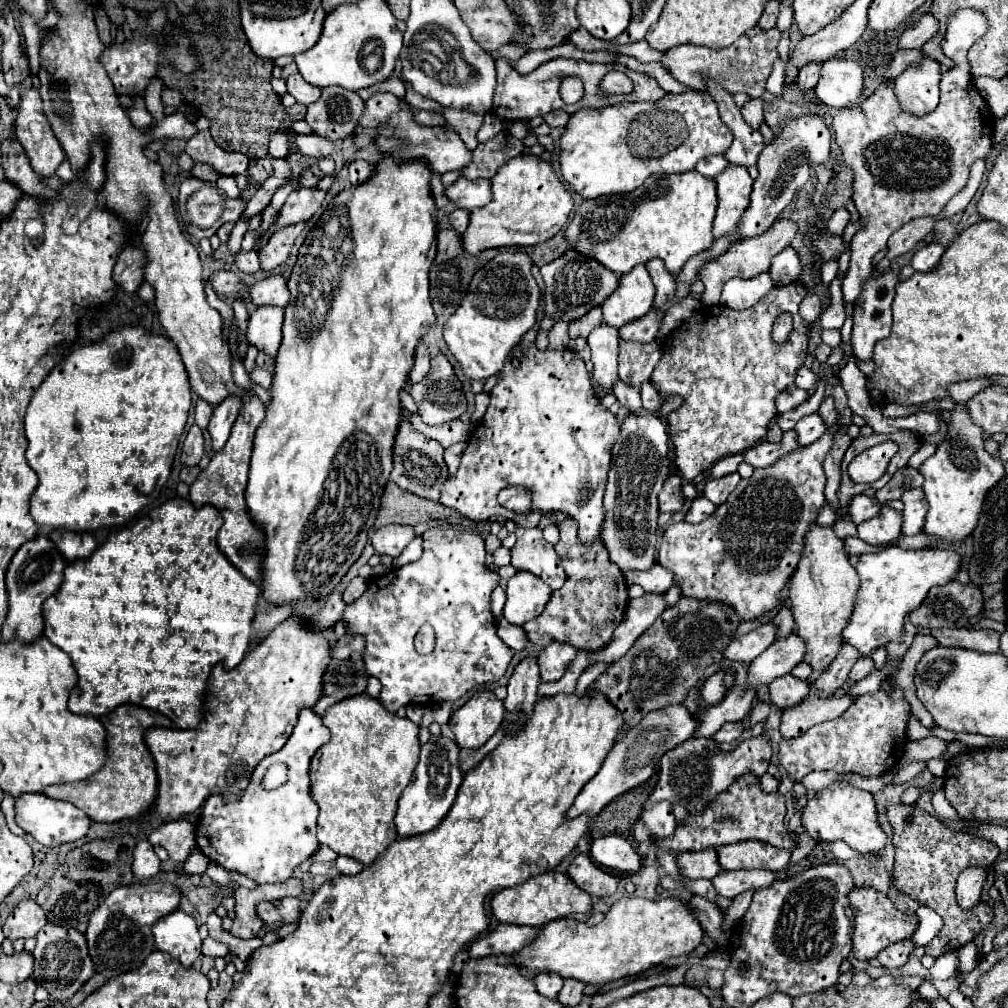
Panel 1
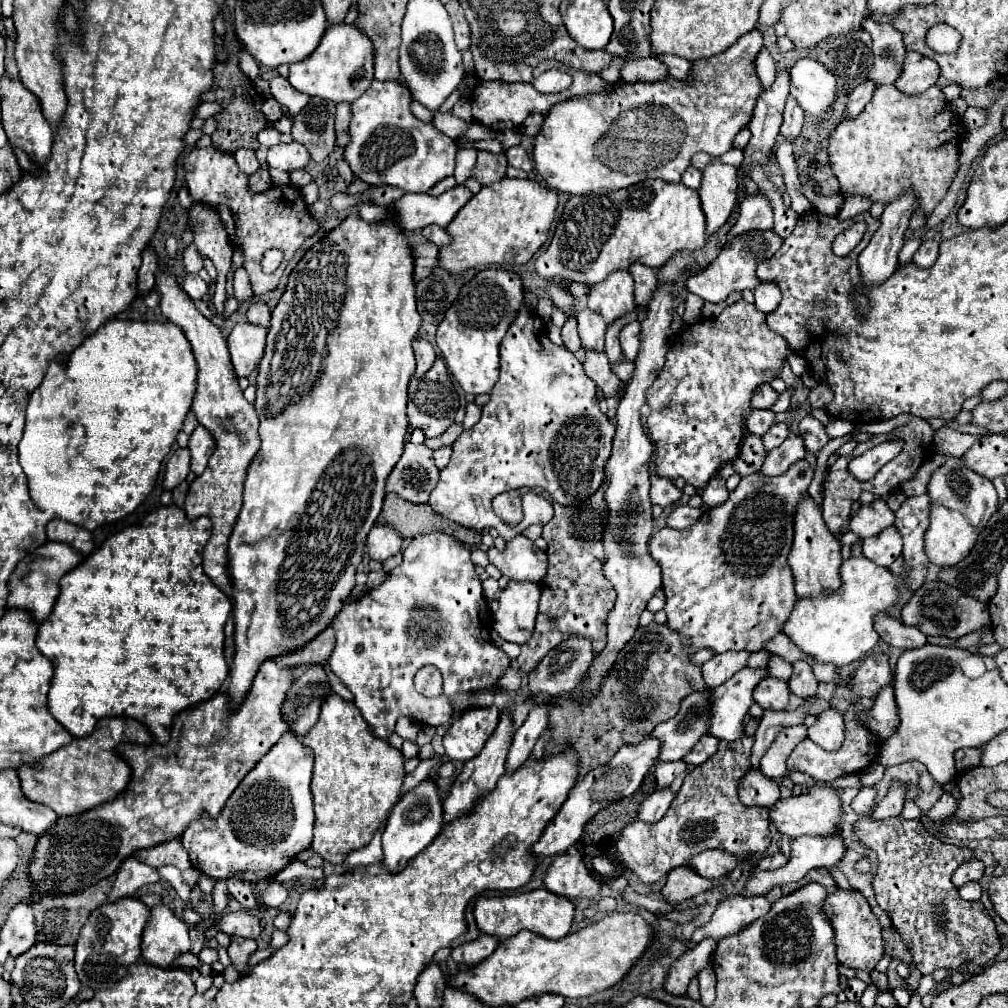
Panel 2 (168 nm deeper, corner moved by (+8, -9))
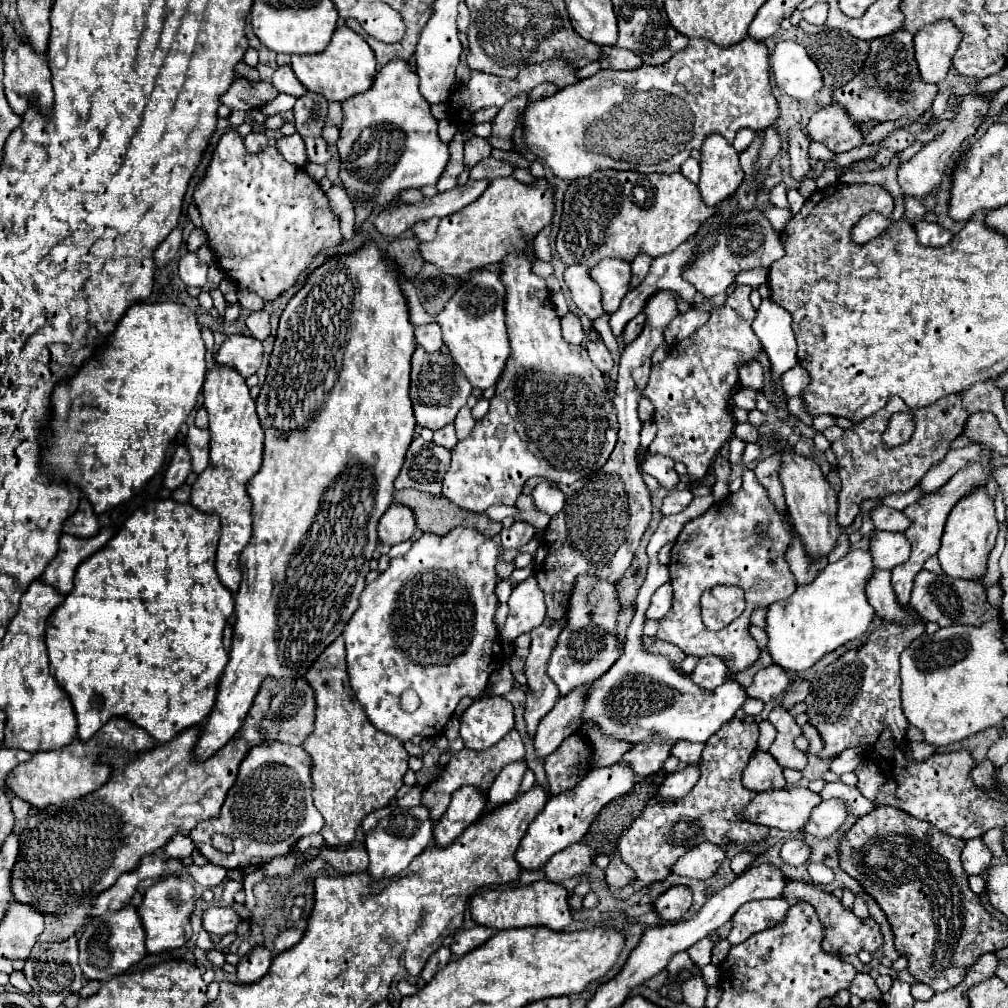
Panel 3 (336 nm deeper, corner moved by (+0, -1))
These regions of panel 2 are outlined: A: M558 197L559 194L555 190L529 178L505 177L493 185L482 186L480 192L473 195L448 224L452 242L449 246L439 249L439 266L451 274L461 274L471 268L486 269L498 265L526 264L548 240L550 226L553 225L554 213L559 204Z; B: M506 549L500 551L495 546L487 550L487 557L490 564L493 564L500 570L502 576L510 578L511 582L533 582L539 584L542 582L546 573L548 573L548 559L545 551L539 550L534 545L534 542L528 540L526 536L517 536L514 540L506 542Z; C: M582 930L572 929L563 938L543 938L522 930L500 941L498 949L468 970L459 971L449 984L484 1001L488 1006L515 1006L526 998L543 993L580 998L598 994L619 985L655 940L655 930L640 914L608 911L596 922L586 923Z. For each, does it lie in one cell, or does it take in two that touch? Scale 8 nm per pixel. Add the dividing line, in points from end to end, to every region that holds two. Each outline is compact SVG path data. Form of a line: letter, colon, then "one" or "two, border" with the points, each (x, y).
A: one
B: one
C: one

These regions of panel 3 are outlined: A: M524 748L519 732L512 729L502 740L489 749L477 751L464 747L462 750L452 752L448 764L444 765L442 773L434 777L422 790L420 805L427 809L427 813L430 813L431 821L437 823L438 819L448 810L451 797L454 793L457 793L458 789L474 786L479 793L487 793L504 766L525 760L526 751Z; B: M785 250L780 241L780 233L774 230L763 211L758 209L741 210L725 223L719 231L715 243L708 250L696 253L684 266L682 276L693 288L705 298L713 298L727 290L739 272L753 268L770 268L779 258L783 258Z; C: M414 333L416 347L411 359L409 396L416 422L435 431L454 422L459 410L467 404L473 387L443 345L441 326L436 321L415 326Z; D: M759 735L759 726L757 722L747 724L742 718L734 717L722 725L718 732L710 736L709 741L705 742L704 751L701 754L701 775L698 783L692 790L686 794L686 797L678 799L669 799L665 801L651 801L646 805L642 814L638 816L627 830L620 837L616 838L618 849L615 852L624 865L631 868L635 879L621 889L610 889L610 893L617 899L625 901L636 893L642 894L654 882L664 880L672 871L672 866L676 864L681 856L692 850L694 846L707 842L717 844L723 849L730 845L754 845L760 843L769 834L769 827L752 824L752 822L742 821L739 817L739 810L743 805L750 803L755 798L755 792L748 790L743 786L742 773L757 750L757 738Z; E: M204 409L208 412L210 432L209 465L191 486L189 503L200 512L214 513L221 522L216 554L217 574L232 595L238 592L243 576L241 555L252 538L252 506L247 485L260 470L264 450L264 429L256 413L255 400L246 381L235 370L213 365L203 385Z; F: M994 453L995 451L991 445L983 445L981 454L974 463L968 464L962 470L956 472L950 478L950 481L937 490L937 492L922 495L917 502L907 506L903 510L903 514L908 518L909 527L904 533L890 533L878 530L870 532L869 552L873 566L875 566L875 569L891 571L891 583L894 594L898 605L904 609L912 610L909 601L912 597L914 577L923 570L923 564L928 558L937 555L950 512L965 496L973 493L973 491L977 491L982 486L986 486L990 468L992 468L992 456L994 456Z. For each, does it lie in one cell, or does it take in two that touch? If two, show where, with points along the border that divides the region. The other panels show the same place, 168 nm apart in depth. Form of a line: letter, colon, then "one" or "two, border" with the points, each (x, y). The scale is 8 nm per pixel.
A: one
B: one
C: two, border (416, 343), (419, 343), (429, 352), (443, 345)
D: one
E: one
F: two, border (903, 533), (909, 543), (909, 554), (903, 562), (895, 565), (890, 570)

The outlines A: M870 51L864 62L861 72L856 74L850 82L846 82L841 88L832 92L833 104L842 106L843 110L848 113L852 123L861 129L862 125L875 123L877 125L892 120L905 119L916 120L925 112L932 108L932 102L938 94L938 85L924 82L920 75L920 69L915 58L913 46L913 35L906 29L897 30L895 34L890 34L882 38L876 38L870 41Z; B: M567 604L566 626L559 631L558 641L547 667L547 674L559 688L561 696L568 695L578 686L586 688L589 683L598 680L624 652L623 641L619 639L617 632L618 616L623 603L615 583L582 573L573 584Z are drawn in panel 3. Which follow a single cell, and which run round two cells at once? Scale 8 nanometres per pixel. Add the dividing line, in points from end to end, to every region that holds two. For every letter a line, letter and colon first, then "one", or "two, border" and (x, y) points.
A: one
B: one

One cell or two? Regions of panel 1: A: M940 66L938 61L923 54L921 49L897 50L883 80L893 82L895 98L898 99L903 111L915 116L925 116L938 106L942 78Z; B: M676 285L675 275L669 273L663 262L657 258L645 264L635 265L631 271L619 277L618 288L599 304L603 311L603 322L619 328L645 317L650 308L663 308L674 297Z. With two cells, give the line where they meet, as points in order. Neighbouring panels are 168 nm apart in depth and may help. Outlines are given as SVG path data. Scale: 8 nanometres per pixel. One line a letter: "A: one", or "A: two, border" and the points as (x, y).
A: two, border (923, 54), (915, 63), (905, 68), (892, 81)
B: two, border (645, 264), (645, 269), (654, 285), (653, 307)

